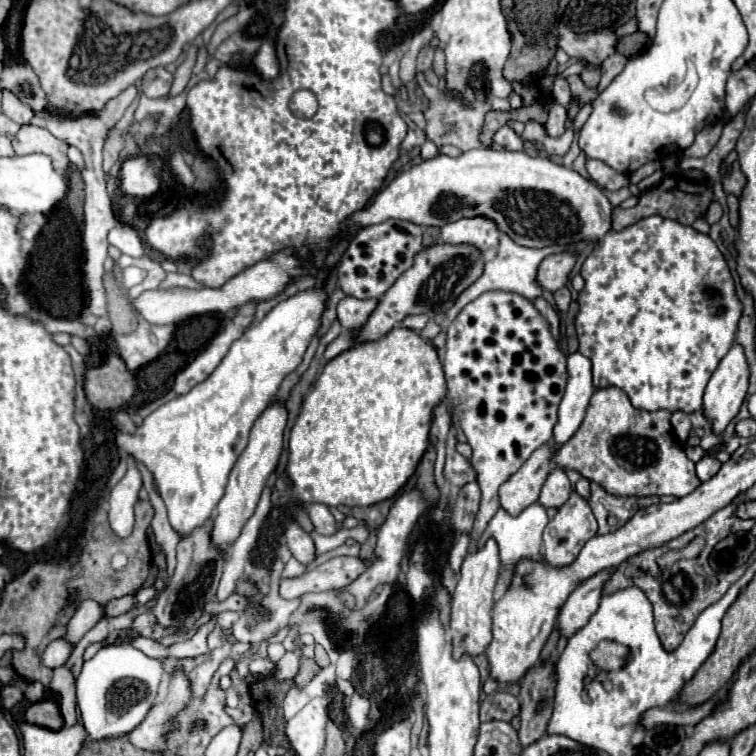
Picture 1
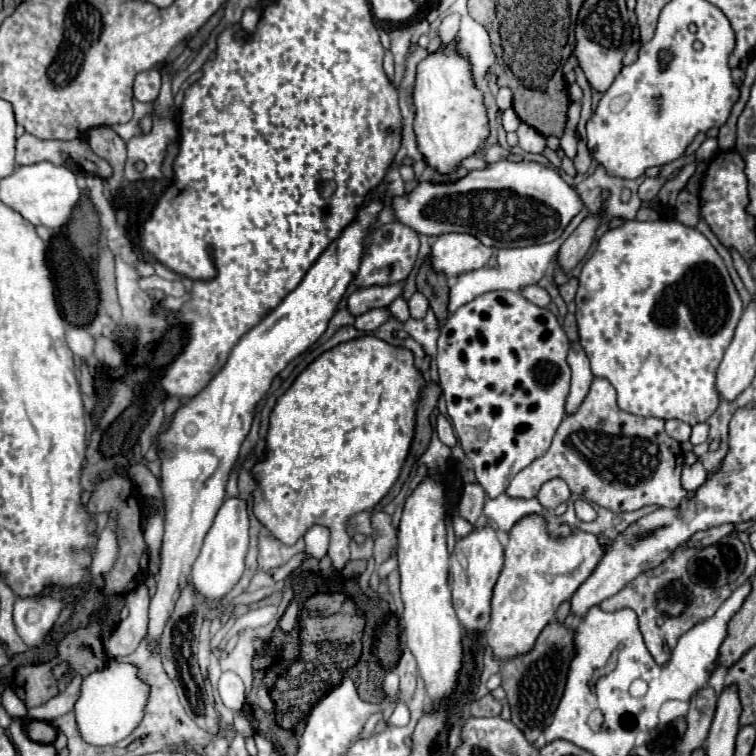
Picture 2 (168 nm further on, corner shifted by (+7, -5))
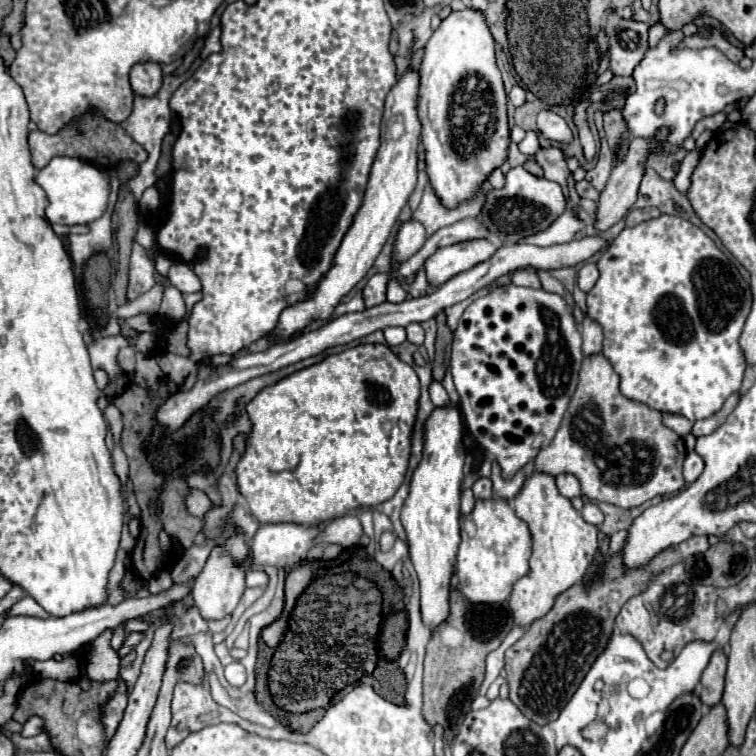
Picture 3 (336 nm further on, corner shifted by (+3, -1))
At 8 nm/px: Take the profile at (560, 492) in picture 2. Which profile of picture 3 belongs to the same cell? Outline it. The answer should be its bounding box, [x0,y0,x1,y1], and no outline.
[557,474,581,498]

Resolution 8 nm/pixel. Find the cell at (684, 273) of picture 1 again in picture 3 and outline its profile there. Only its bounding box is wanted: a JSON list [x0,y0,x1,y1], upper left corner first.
[587,214,751,422]

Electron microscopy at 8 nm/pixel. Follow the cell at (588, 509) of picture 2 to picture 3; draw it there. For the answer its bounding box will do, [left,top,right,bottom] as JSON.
[581,502,603,526]

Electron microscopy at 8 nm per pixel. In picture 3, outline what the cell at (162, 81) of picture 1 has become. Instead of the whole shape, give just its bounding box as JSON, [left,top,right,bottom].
[129,62,161,96]

